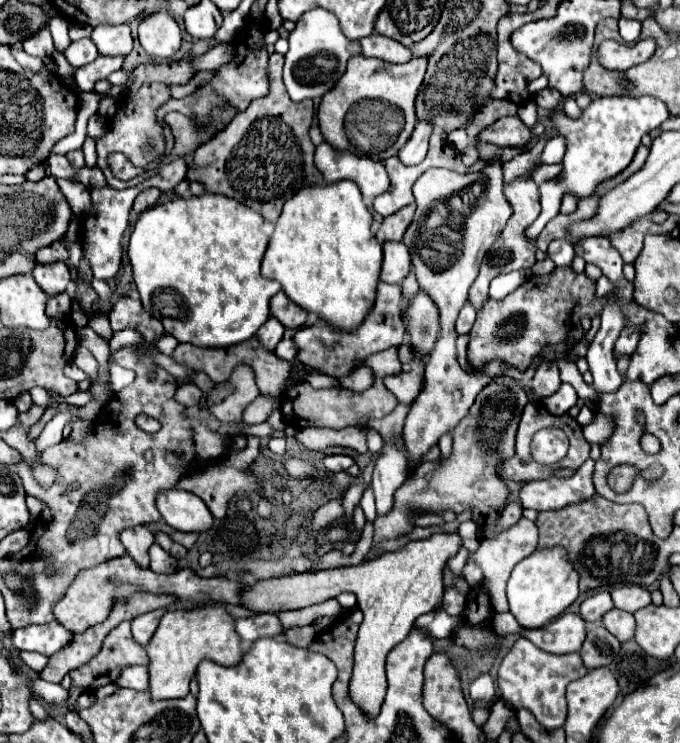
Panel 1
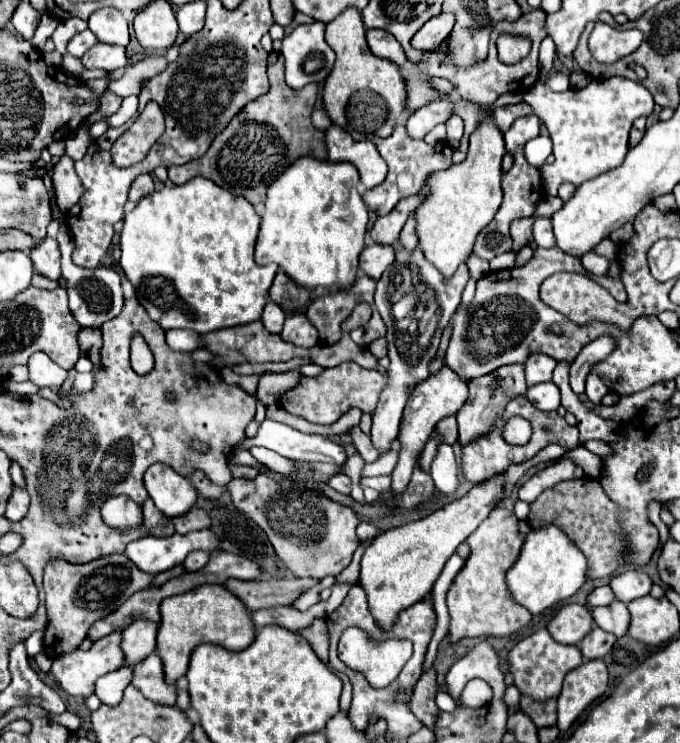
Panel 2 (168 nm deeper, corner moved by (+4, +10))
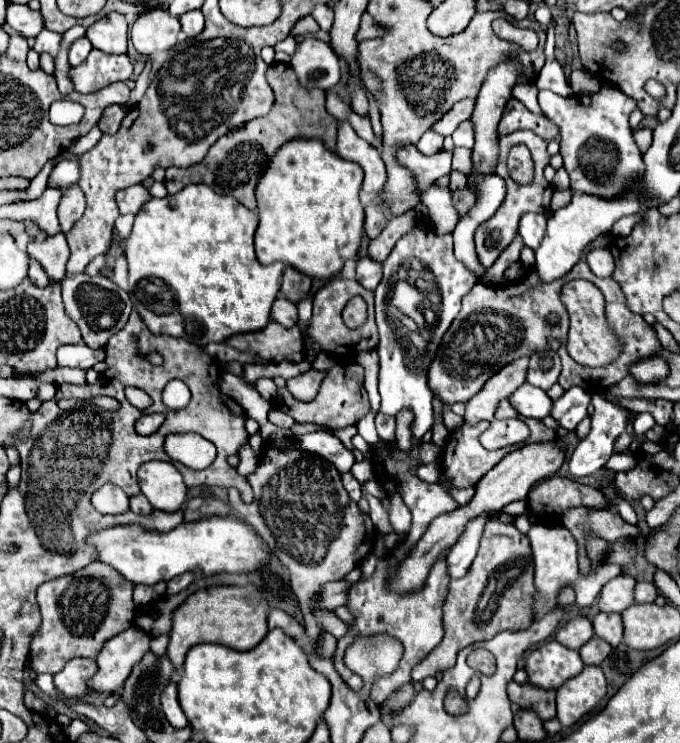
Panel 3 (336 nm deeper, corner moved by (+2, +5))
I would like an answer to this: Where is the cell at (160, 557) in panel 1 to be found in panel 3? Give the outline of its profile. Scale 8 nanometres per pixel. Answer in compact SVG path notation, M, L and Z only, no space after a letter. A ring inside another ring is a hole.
M236 517L200 519L198 523L178 525L168 533L152 533L136 525L122 525L90 535L88 543L98 549L100 561L112 565L134 585L154 585L158 581L170 581L172 577L186 571L194 571L204 577L216 573L250 573L268 563L270 555L252 527Z

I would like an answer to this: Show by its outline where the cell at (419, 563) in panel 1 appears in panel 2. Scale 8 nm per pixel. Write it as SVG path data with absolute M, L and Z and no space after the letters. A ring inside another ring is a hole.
M504 474L492 476L486 482L474 486L466 496L440 506L426 518L420 518L394 530L386 530L370 542L362 558L360 586L366 590L370 612L382 628L388 630L400 610L416 604L420 598L430 594L448 558L500 504L504 496L504 482Z

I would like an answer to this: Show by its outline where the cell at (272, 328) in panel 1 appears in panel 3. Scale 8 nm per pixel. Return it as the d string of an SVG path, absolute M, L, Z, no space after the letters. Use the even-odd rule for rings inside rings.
M278 297L272 305L272 311L270 311L270 319L284 325L284 327L294 327L296 325L296 319L298 319L298 313L296 313L296 305Z

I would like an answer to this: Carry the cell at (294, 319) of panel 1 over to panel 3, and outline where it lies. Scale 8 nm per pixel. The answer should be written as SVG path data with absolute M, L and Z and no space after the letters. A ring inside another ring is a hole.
M292 267L284 269L284 277L282 277L280 293L278 293L280 297L290 299L292 303L298 305L302 299L308 297L310 289L312 289L312 279L308 275L302 275L296 269L292 269Z

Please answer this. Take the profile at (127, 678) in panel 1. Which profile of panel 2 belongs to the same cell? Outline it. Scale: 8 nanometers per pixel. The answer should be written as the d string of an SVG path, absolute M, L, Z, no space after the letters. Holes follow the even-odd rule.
M152 652L146 660L134 664L134 686L144 692L146 698L152 698L154 702L160 702L164 706L176 704L178 698L178 688L176 684L166 684L164 678L164 666L162 660L156 652Z

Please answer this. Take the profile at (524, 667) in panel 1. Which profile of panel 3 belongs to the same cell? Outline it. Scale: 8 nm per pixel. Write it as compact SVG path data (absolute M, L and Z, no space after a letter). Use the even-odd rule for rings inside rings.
M546 641L536 647L526 657L524 671L528 673L528 683L540 689L556 691L564 681L576 677L584 669L578 651L572 651L558 641Z

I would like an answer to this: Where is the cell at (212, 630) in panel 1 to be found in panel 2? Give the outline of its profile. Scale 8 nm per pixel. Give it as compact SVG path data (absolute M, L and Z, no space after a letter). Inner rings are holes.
M204 584L180 596L170 596L162 602L160 612L162 622L158 628L156 652L164 662L164 672L170 684L178 682L186 674L190 654L198 644L218 644L222 648L238 652L252 644L256 636L250 610L222 584Z

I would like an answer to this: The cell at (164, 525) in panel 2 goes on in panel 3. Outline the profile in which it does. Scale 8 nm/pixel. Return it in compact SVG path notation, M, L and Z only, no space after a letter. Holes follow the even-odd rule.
M140 493L136 497L130 497L130 509L138 515L150 515L154 511L154 507L150 505L150 501Z

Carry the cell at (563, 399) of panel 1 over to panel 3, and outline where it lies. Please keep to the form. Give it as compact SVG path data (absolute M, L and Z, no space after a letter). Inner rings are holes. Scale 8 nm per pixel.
M524 383L522 387L518 387L518 391L514 393L514 397L510 397L510 401L524 417L544 419L552 411L552 399L546 395L546 391L532 387L530 383Z

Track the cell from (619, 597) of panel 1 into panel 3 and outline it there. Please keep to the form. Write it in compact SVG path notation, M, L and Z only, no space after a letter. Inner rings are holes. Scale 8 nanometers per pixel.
M636 583L634 587L634 601L636 603L652 603L656 599L658 591L652 583Z

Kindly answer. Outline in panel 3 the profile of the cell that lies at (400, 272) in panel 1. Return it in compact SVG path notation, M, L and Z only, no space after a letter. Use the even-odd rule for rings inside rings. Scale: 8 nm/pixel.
M362 257L358 259L358 267L356 267L356 281L366 287L366 289L376 289L378 283L382 279L382 263L374 261L370 257Z

